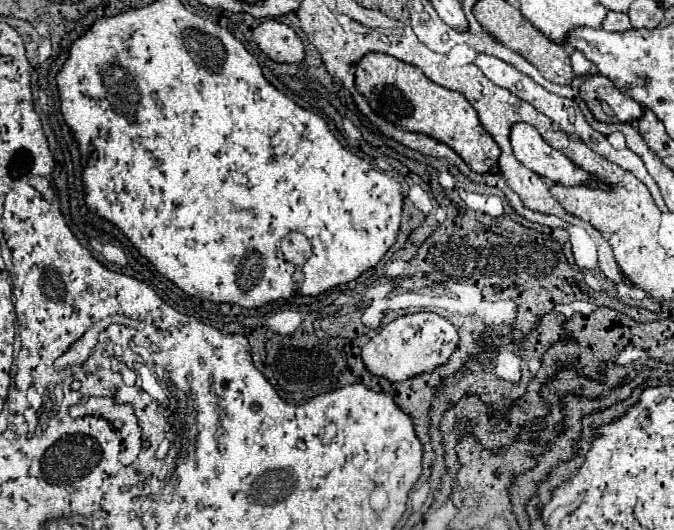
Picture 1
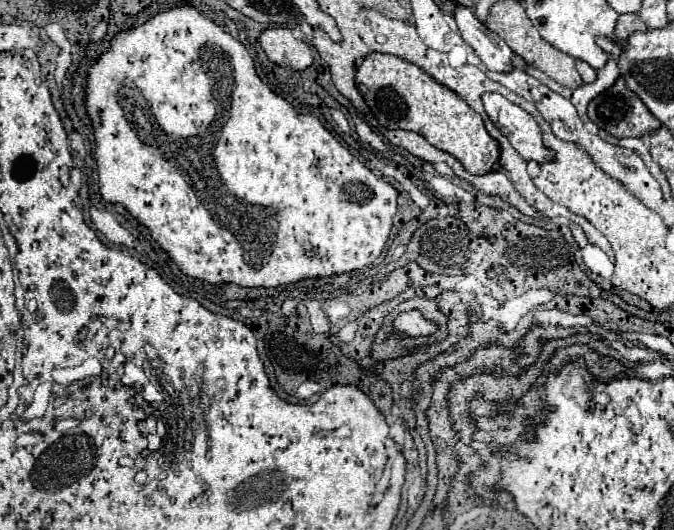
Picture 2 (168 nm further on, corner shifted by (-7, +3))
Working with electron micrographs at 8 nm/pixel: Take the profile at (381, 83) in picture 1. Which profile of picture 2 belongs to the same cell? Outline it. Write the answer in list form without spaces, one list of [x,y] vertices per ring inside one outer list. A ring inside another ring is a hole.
[[[370,53],[356,73],[356,87],[380,125],[420,133],[430,145],[454,155],[466,171],[486,175],[500,159],[500,143],[488,135],[482,117],[462,97],[440,85],[418,65],[394,55]]]

